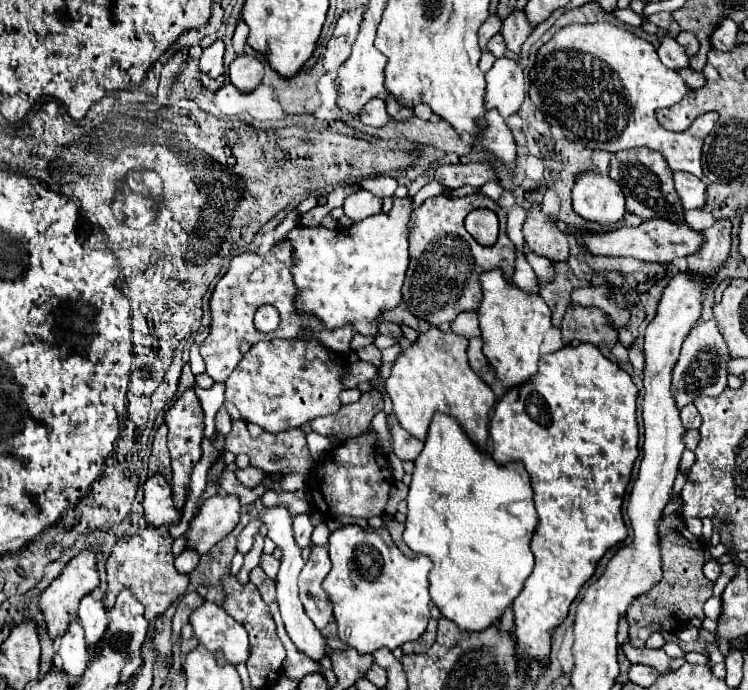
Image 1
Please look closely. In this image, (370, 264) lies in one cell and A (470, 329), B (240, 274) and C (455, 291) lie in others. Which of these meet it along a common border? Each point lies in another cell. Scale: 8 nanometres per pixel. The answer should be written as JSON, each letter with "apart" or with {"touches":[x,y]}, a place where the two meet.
{"A":"apart","B":{"touches":[298,292]},"C":{"touches":[408,255]}}

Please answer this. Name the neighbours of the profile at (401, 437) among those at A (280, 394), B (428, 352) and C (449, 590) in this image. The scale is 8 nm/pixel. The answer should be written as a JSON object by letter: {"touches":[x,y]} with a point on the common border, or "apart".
{"A":"apart","B":{"touches":[409,432]},"C":{"touches":[421,451]}}

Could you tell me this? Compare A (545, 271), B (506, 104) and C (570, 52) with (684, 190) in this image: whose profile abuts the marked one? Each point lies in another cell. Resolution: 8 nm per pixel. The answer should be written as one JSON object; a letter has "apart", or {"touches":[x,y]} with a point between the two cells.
{"A":"apart","B":"apart","C":{"touches":[688,172]}}

